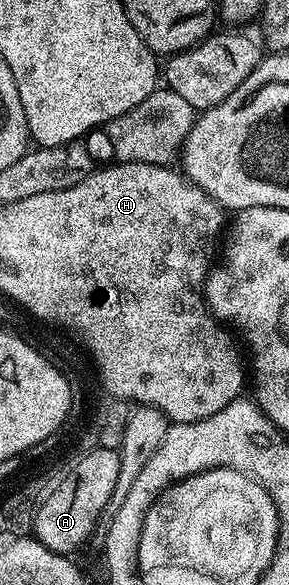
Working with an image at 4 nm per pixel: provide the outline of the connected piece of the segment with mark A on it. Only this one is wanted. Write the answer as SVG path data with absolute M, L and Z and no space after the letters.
M97 448L82 456L79 469L75 474L60 486L60 490L56 491L55 497L48 501L48 505L44 506L37 514L34 521L34 537L46 548L50 548L56 554L65 556L75 555L75 550L91 536L96 530L96 521L105 517L104 509L110 500L110 496L114 492L114 484L118 484L118 468L120 467L120 456L115 450L105 450Z

